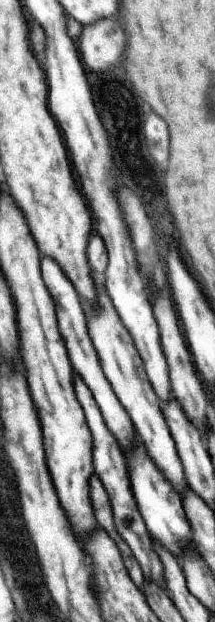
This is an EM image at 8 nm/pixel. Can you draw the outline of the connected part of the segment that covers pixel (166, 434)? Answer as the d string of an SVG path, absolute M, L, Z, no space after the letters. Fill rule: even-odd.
M94 282L94 286L96 286L95 305L92 308L88 306L88 331L92 336L93 346L98 346L98 358L102 358L102 362L100 362L102 370L105 371L105 377L109 379L111 386L114 382L112 389L118 390L117 398L128 412L134 432L138 440L145 446L155 467L161 470L178 494L182 494L188 489L184 466L177 454L176 442L164 420L163 407L145 373L141 355L137 353L131 334L123 325L121 318L118 318L109 294L104 291L104 282Z

